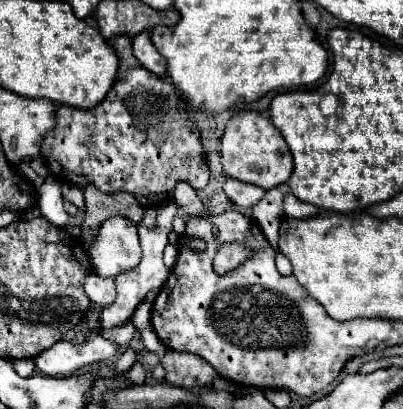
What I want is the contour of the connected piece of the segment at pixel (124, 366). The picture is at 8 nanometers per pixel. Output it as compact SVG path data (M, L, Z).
M127 349L127 351L121 355L119 363L117 363L117 371L119 371L119 373L125 373L125 371L129 371L129 367L131 367L135 361L137 361L137 355L135 355L135 351L133 351L133 349Z

